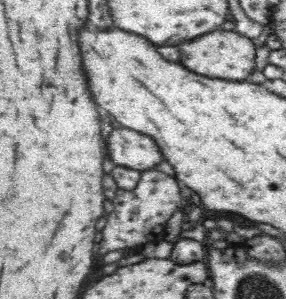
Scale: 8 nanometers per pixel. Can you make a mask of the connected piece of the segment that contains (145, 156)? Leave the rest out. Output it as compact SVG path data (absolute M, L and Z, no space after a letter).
M112 130L106 148L114 164L132 170L147 171L162 162L162 154L156 150L156 144L148 136L142 136L134 130Z

